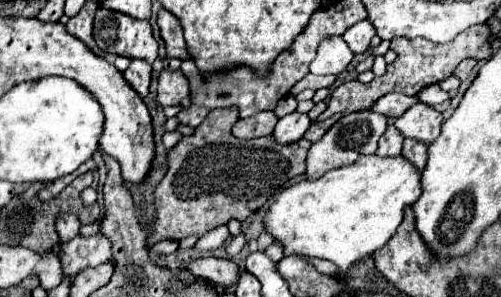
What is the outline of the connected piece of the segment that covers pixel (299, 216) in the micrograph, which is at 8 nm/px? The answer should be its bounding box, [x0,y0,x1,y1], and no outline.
[264,154,422,278]

